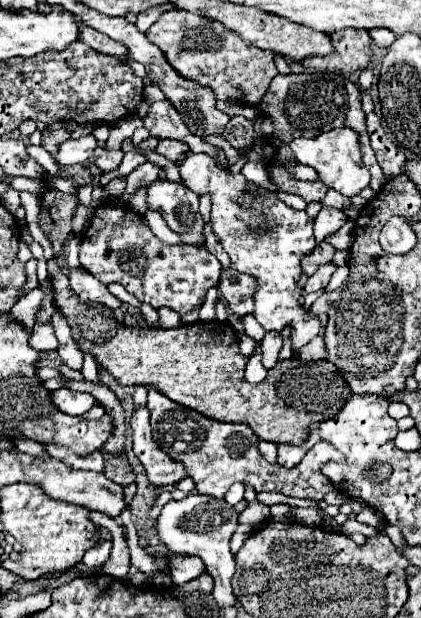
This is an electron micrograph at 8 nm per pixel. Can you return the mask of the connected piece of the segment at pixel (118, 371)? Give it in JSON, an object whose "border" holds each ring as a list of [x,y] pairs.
{"border":[[[53,259],[49,261],[49,277],[55,291],[55,305],[67,317],[77,347],[83,353],[91,353],[97,365],[121,385],[153,387],[171,401],[195,409],[209,419],[245,423],[259,439],[277,445],[301,445],[307,439],[311,423],[331,419],[351,397],[343,375],[329,361],[279,361],[263,383],[251,385],[243,379],[247,357],[239,353],[235,329],[227,321],[197,321],[173,329],[127,327],[115,319],[113,309],[103,305],[89,307],[79,301],[67,285],[67,275]]]}

